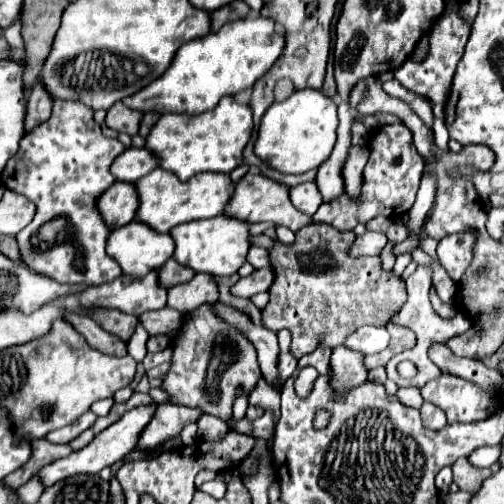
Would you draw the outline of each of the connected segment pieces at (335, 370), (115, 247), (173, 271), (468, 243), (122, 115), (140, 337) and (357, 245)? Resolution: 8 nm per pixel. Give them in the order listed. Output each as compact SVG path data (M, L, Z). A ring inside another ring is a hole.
M338 346L330 356L330 382L338 398L346 396L352 388L366 382L366 368L362 366L362 352Z
M128 222L108 236L106 252L120 264L124 276L140 280L172 256L174 242L168 234L158 234L152 228Z
M168 260L160 270L158 270L158 284L162 288L172 288L176 284L188 282L194 276L194 272L190 272L190 268L182 268L180 264L176 264L176 260Z
M470 232L450 234L438 242L438 260L454 282L460 280L462 272L468 268L472 260L472 246L474 236Z
M122 102L108 108L108 114L106 114L106 126L116 132L126 132L128 136L138 134L140 120L142 120L142 112L130 110Z
M138 324L136 326L136 332L132 336L132 340L128 342L128 354L136 360L136 362L142 362L142 358L146 356L146 340L148 340L148 334L144 332L144 328Z
M366 232L364 236L358 236L354 240L354 244L350 246L350 256L378 256L382 252L382 248L386 246L386 236L378 234L378 232Z

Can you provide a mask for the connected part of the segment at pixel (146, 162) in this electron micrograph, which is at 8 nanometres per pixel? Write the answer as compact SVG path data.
M128 148L112 162L110 172L118 182L134 182L138 176L146 176L154 168L156 158L146 148Z

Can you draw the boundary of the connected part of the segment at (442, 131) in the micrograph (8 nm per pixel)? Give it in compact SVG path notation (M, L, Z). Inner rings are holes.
M434 116L434 120L432 120L432 130L434 130L434 136L436 136L436 144L438 146L442 146L442 148L448 148L448 130L446 130L446 126L444 126L444 120L440 120L438 116Z

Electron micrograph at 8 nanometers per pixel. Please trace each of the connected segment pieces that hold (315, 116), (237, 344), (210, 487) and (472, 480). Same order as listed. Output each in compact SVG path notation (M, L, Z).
M296 90L284 102L274 102L262 116L254 154L272 170L282 174L304 174L318 168L330 158L336 142L336 102L326 98L322 90Z
M202 304L184 316L180 332L172 340L172 366L164 376L162 390L168 392L172 404L200 408L204 414L228 422L234 400L240 394L250 396L260 378L254 344L236 326L222 320L210 304Z
M216 476L212 482L204 482L202 486L198 486L198 490L202 490L202 492L206 492L206 494L210 494L210 496L214 496L214 498L222 498L224 496L224 490L226 486L224 486L224 480L220 478L220 476Z
M466 458L456 460L452 470L454 470L454 482L464 492L476 492L482 486L482 482L494 474L494 468L474 468Z

